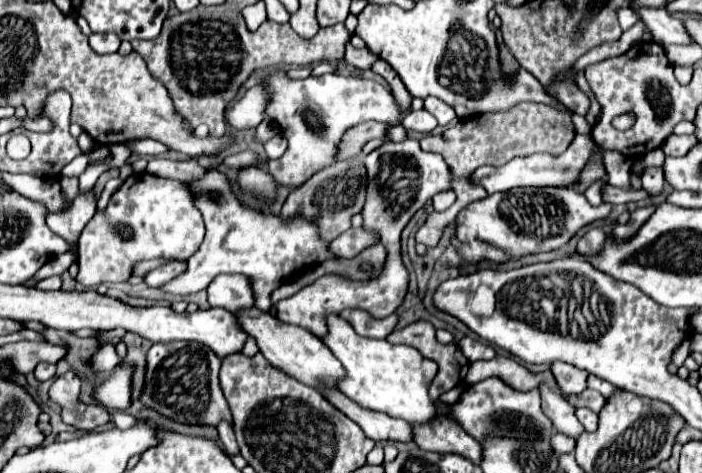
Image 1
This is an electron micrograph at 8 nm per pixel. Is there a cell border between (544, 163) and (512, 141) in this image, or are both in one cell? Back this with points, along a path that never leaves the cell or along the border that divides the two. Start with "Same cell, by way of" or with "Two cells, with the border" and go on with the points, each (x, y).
Two cells, with the border (471, 177), (478, 168), (484, 166), (500, 167), (517, 157), (531, 156), (535, 153), (563, 154), (573, 144), (577, 133)

